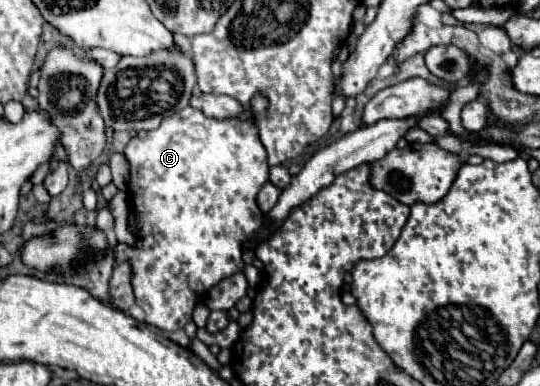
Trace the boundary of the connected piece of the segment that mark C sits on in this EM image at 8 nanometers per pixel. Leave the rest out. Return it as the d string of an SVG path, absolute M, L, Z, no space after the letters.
M255 95L251 99L251 105L245 109L245 115L247 115L247 121L239 121L239 119L227 119L227 121L219 121L219 119L209 119L205 115L201 115L201 111L193 109L191 105L187 105L183 111L171 115L169 119L163 119L161 125L153 131L149 131L145 137L133 137L129 141L129 145L125 147L125 157L131 165L131 181L129 181L129 199L133 203L133 207L137 209L139 213L139 219L137 219L137 227L129 231L135 233L137 237L137 245L135 247L129 247L129 245L123 245L119 243L115 247L115 255L117 255L117 261L129 261L131 267L133 267L133 293L135 293L135 303L145 311L145 323L147 325L153 325L157 327L159 331L177 331L177 329L183 329L187 321L191 321L191 313L195 309L195 305L199 301L205 299L205 293L217 285L223 277L231 277L233 273L241 271L245 265L241 261L241 243L245 243L247 239L251 239L261 227L263 227L263 213L259 211L257 207L257 193L259 189L269 181L269 165L267 165L267 151L259 139L259 131L257 131L257 125L255 125L255 113L265 113L267 111L267 99L261 97L261 95Z

